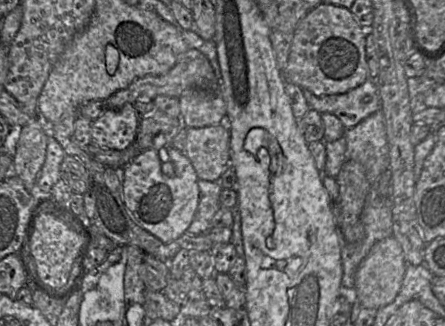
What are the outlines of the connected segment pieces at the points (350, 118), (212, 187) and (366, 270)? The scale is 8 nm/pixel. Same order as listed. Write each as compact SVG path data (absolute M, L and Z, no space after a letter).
M369 77L362 85L343 94L316 96L308 89L302 89L312 110L331 113L349 129L372 113L382 110L382 101L376 79Z
M198 179L200 199L194 219L184 234L196 236L206 234L211 229L211 222L220 204L222 187L217 181Z
M393 235L376 242L355 274L354 289L360 307L377 310L392 303L401 289L407 265L403 249Z

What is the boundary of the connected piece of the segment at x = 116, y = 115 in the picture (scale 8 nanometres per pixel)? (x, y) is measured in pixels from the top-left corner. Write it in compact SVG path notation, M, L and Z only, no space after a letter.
M134 104L108 108L92 121L91 142L100 148L125 150L134 143L139 124Z

